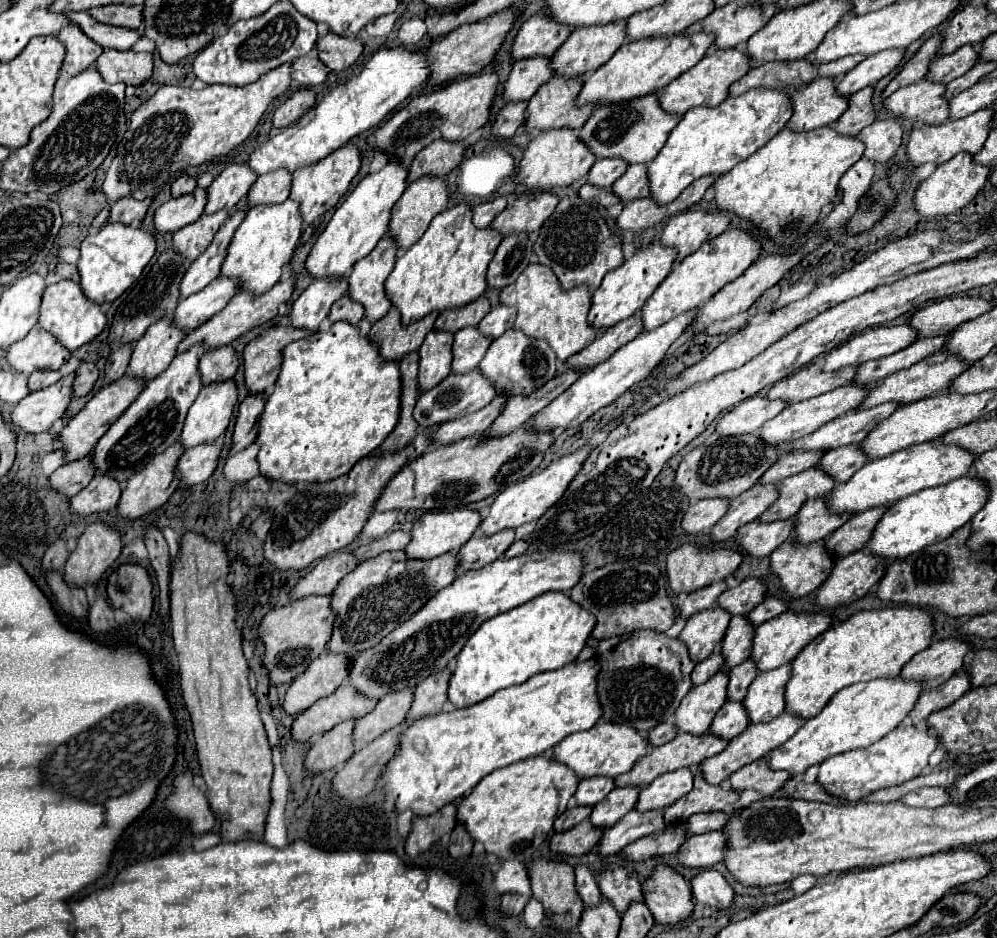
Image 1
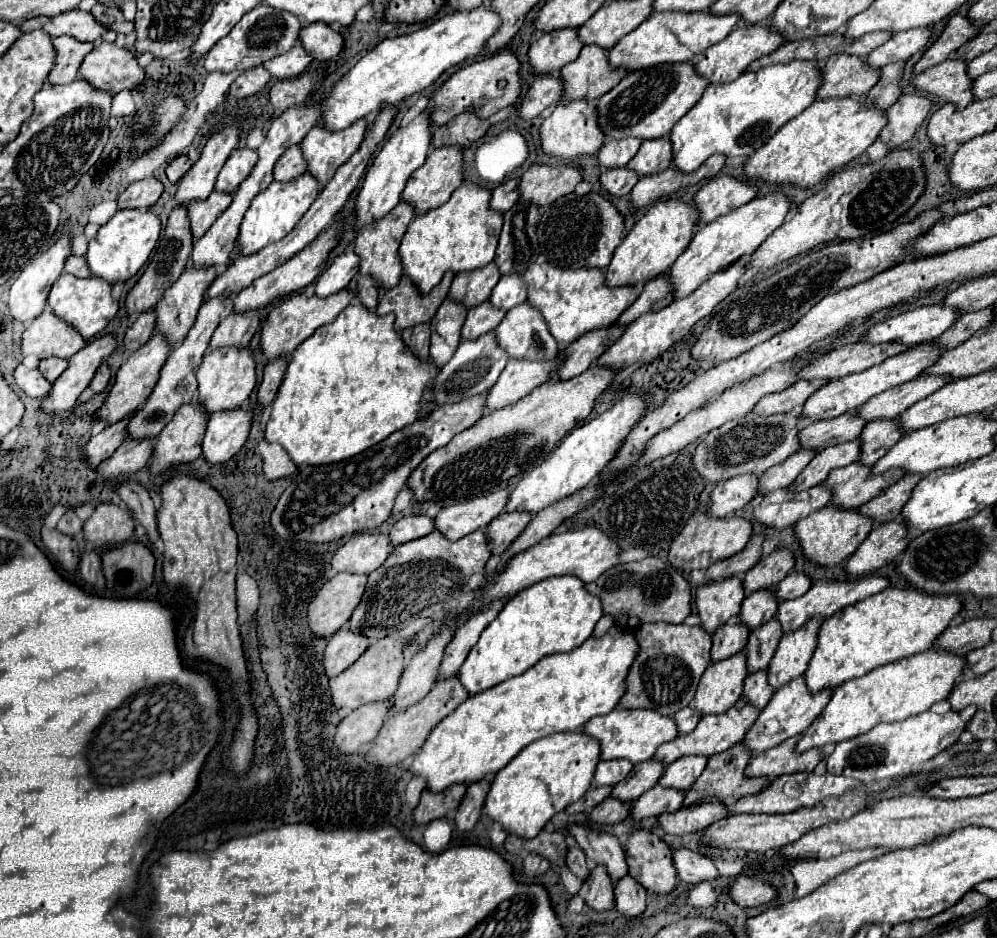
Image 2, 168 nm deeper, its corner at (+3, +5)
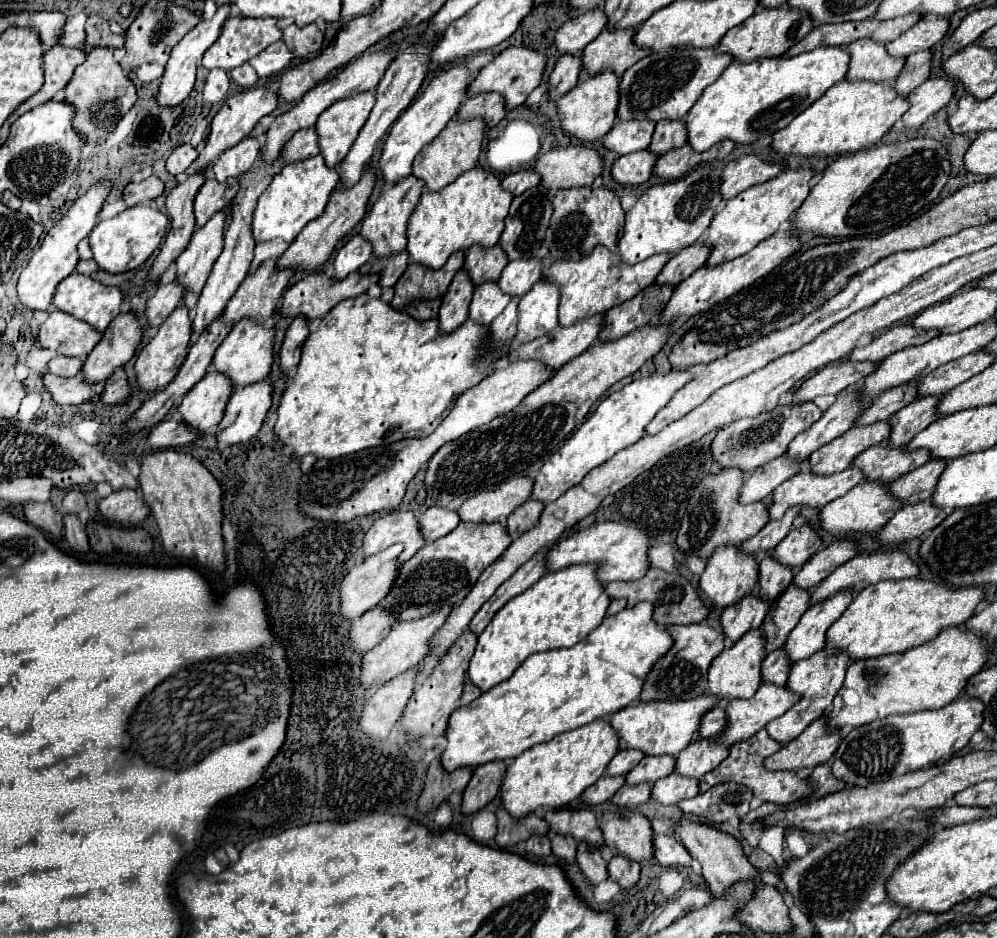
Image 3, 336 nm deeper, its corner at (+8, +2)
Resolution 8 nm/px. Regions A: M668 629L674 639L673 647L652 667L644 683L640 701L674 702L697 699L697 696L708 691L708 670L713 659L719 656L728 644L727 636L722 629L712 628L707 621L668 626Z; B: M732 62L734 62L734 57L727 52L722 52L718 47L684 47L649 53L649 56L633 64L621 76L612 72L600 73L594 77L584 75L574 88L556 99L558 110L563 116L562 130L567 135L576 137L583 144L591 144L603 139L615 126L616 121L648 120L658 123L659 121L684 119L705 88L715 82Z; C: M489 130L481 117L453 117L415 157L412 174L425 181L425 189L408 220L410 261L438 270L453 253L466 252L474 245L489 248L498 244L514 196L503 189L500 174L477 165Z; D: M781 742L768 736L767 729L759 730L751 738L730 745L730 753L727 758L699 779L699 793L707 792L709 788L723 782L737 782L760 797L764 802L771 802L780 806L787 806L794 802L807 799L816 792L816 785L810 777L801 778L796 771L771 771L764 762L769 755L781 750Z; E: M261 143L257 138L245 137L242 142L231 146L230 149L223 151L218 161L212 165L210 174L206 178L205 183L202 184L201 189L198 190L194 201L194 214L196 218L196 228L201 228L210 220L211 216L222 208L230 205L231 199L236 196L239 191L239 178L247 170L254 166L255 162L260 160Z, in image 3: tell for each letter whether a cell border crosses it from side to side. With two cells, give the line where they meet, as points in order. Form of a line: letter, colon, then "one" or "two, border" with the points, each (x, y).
A: one
B: two, border (621, 76), (618, 105), (615, 109), (615, 116), (618, 120)
C: two, border (476, 165), (471, 169), (467, 169), (438, 190), (424, 190)
D: one
E: two, border (210, 172), (218, 181), (224, 181), (229, 177), (237, 179)

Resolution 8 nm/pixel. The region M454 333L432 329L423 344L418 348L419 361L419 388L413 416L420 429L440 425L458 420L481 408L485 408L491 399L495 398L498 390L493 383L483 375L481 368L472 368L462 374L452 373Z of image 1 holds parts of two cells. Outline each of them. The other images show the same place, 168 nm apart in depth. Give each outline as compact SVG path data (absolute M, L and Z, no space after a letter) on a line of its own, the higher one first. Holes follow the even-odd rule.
M432 329L418 348L420 393L435 387L452 373L454 333Z
M472 368L469 372L451 373L435 387L420 393L413 411L413 416L420 429L458 420L481 408L485 408L491 399L495 398L498 390L493 383L483 375L481 368Z

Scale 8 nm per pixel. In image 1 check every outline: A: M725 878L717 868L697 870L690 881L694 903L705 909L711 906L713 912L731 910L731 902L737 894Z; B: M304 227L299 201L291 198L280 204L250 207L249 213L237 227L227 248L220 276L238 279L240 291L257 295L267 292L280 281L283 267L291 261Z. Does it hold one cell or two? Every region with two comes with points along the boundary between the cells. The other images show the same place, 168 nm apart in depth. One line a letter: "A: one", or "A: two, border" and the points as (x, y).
A: one
B: one

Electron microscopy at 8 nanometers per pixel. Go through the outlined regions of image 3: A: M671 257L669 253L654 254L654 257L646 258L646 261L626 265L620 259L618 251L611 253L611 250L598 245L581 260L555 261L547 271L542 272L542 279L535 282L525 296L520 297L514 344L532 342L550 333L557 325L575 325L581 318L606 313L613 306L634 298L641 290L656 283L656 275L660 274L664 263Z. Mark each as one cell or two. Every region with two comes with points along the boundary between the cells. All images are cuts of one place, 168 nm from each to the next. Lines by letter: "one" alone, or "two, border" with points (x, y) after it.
A: two, border (541, 279), (550, 279), (559, 285), (558, 324)

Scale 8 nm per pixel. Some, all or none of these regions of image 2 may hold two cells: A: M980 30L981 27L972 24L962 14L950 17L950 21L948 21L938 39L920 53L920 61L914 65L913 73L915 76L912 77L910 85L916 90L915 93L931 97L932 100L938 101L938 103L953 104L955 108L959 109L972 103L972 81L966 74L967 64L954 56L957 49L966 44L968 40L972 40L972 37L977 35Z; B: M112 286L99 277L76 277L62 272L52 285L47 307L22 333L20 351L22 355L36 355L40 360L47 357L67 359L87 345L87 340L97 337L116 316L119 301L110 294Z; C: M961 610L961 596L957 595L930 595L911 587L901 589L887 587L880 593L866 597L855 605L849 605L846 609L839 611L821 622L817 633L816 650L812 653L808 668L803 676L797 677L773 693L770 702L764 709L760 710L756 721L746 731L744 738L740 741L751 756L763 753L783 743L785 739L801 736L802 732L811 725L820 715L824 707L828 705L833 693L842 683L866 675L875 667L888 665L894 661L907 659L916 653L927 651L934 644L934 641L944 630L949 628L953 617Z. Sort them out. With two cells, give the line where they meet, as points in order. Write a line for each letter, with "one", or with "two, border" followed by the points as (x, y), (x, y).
A: two, border (953, 57), (945, 58), (915, 75)
B: two, border (47, 306), (54, 314), (73, 326), (86, 340)
C: two, border (803, 676), (804, 684), (810, 692), (818, 692), (824, 689), (832, 690)

